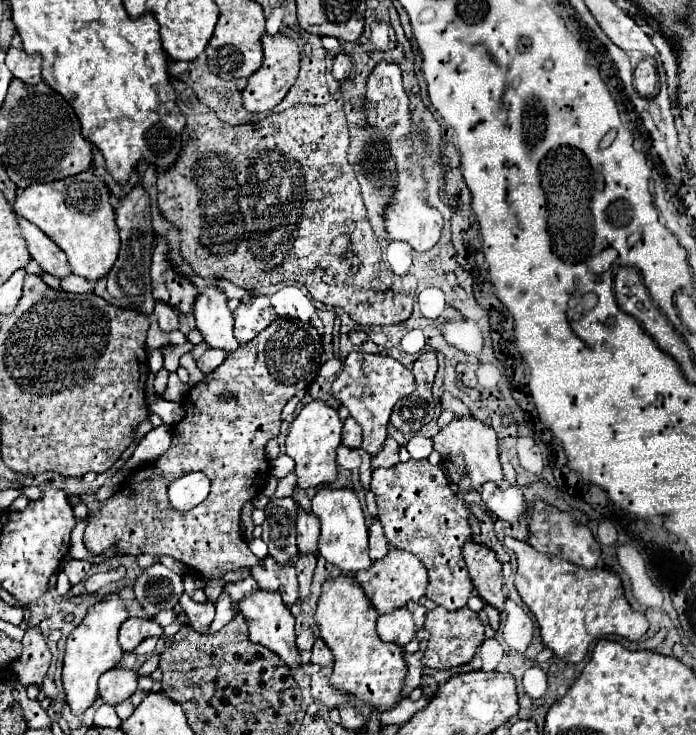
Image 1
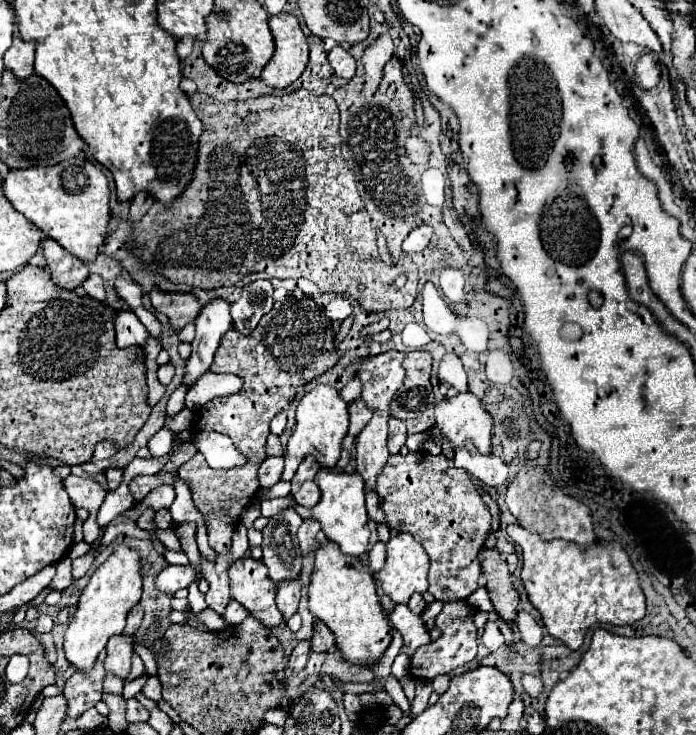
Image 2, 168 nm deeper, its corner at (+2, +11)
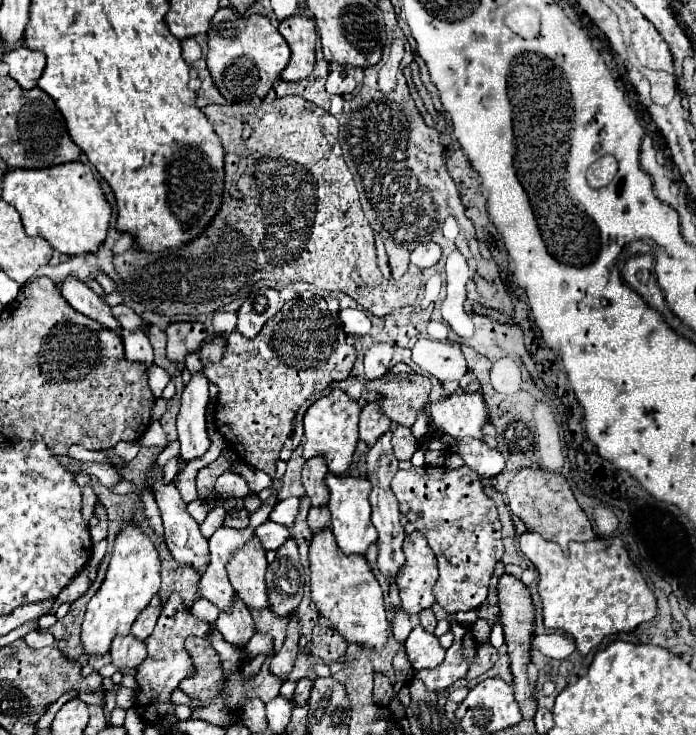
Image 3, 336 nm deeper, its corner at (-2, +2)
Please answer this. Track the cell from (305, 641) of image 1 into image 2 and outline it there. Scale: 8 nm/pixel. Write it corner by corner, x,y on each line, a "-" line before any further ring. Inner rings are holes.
299,641
299,645
293,649
291,657
289,657
289,669
293,671
301,671
307,663
307,655
309,655
311,647
309,647
309,641

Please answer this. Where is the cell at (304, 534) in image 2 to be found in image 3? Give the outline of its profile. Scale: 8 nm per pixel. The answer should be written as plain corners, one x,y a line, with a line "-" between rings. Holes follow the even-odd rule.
311,508
309,516
307,516
307,524
311,528
311,532
319,532
323,528
329,526
329,510
325,508

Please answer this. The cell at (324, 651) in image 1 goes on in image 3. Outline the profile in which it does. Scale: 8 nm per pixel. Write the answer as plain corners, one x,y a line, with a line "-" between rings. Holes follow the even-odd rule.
315,626
311,640
311,654
323,662
337,662
345,654
347,642
341,634
329,626

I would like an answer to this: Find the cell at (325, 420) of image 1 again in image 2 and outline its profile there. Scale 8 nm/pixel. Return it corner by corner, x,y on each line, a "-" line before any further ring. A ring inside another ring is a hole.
317,385
305,397
299,401
297,407
297,425
295,431
287,443
285,449
285,471
281,475
283,481
291,481
301,459
307,455
313,455
321,465
325,467
335,467
335,463
341,457
341,441
347,435
347,425
349,425
349,413
347,413
347,403
339,397
339,391
329,387
329,385

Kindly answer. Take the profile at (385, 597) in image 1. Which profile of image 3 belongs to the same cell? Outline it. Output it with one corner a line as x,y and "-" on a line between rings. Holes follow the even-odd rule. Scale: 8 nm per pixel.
413,532
403,542
405,566
397,574
401,608
407,614
419,614
435,602
433,586
437,582
437,562
421,532

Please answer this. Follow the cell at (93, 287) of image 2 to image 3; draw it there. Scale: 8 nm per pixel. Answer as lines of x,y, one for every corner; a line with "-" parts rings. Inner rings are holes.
125,304
111,306
111,314
113,314
113,316
119,320
121,328
125,328
125,330
129,330
129,332
139,330
139,328
141,328
141,324
143,324
141,316
137,316
137,314
135,314
131,308
127,308

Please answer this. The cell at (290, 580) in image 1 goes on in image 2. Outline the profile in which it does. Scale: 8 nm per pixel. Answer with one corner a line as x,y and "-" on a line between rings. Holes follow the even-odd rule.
293,581
293,583
281,583
279,585
279,593
277,593
277,607
283,613
283,619
291,619
297,613
297,605
299,605
299,597
301,597
301,583

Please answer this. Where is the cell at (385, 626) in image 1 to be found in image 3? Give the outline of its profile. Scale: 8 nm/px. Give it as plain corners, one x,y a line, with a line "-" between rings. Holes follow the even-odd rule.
421,624
413,626
411,634
405,640
405,650
407,650
409,662
415,670
435,668
445,658
445,648
441,648
437,636
423,630

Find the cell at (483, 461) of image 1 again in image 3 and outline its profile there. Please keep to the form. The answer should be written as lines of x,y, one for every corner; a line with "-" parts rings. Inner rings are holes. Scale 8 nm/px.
479,392
451,394
441,402
429,406
431,420
437,430
451,434
455,440
477,438
483,440
483,426
487,422
485,402

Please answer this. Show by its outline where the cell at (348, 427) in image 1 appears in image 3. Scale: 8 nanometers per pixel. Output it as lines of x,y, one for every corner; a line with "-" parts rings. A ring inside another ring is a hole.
367,404
361,410
359,440
367,442
371,446
381,434
385,434
385,430
389,430
389,424
391,424
391,420
385,418
385,414
381,414
377,404

